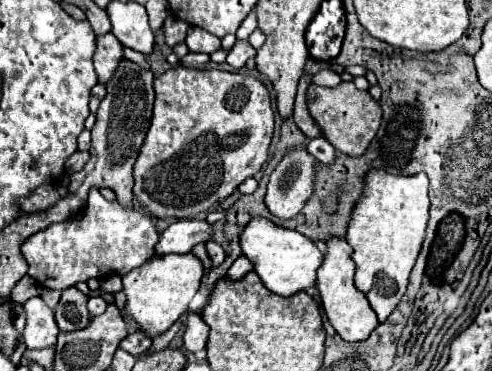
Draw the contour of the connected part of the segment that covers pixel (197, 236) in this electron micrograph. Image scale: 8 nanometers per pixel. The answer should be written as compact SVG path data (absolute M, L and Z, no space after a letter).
M192 218L184 222L174 222L160 236L160 242L154 248L154 256L166 256L172 252L188 254L198 242L208 242L210 232L210 224L204 220Z

